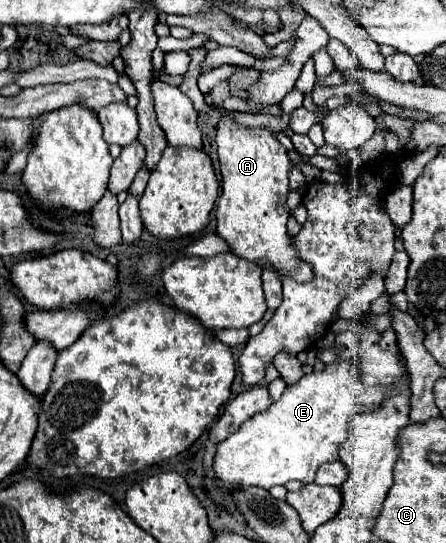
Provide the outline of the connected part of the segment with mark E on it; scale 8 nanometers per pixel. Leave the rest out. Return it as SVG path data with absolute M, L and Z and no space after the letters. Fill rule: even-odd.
M336 361L326 365L320 373L304 375L296 385L288 387L278 403L272 403L266 411L250 417L236 433L216 447L214 455L214 477L228 491L242 491L248 487L270 489L288 481L312 483L320 465L338 461L338 449L346 441L346 425L354 413L378 409L382 401L382 389L362 387L358 373L354 373L354 361Z

